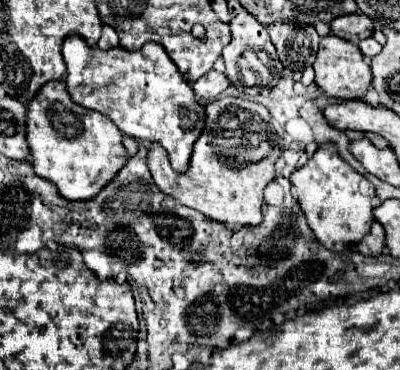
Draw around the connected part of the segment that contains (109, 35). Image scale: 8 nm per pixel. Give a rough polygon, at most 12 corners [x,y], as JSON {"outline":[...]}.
{"outline":[[104,24],[98,48],[108,50],[118,46],[118,34]]}

